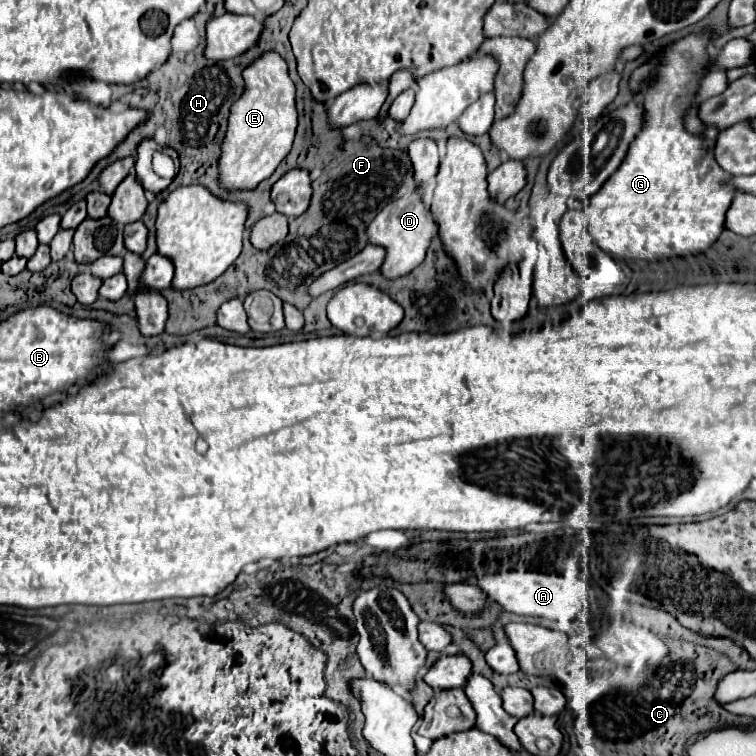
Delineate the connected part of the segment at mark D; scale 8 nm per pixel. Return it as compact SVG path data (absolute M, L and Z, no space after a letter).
M420 189L388 203L368 225L368 241L386 247L386 261L380 267L380 271L388 279L414 271L424 261L426 251L434 237L436 237L436 219L432 217L432 209L428 209Z

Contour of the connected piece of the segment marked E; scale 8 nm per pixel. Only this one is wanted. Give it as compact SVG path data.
M264 53L244 69L246 93L232 105L228 131L222 143L220 181L226 189L254 189L270 177L288 155L296 133L296 89L288 77L288 67L278 53Z

